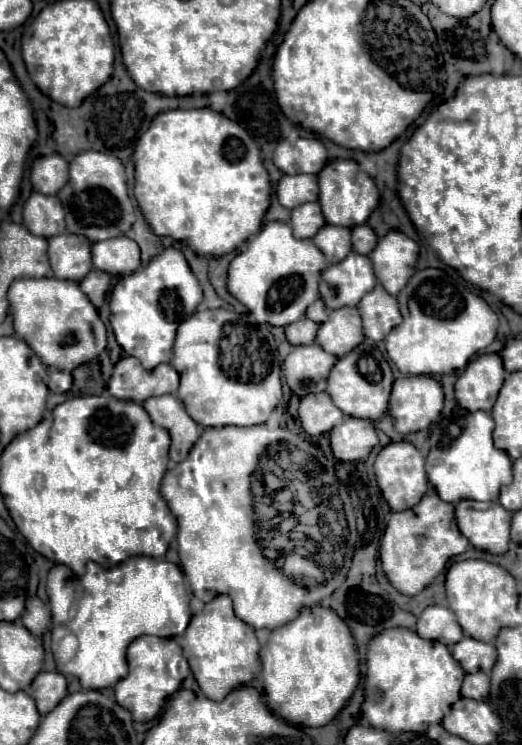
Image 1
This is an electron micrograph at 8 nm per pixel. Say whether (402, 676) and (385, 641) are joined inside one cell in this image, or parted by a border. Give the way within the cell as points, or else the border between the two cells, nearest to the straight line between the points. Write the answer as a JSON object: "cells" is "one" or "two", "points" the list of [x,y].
{"cells":"one","points":[[406,661],[398,648]]}

